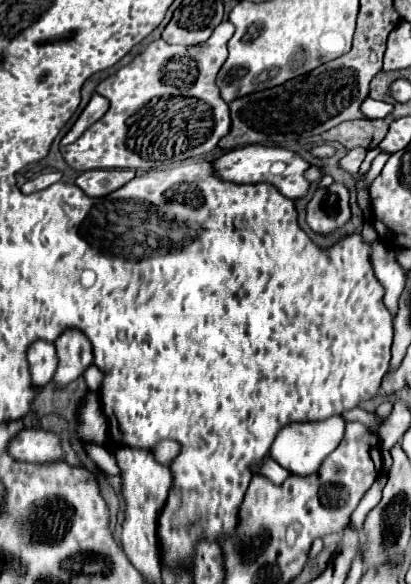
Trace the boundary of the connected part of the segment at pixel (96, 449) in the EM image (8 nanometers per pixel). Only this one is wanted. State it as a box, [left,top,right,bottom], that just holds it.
[83,443,117,475]

